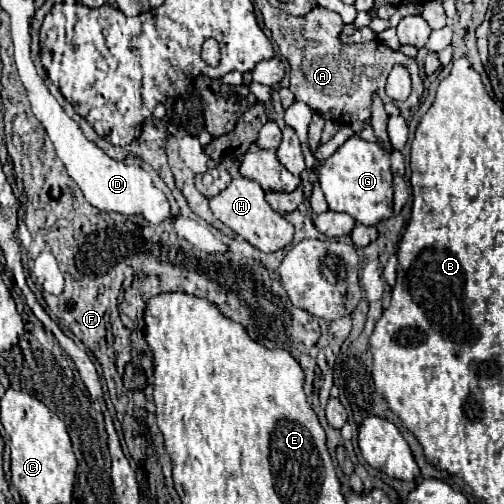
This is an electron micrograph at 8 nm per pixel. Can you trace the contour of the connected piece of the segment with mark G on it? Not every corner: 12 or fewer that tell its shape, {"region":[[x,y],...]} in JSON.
{"region":[[348,138],[320,164],[332,212],[392,218],[390,156]]}

